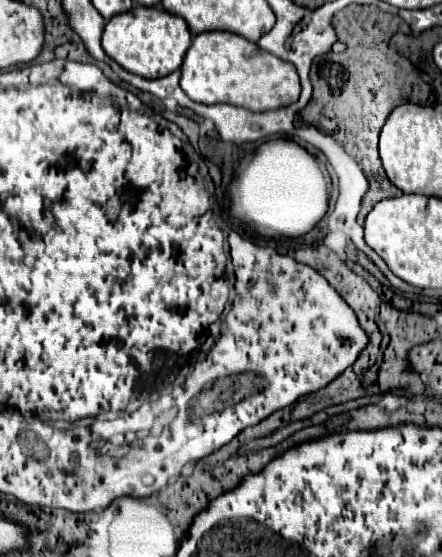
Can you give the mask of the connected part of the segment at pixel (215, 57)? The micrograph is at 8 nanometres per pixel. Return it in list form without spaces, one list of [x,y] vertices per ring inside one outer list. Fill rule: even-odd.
[[[219,30],[201,32],[193,38],[181,66],[181,88],[195,102],[227,102],[251,112],[265,112],[289,106],[297,102],[301,92],[299,76],[291,62],[285,62],[261,50],[257,44],[245,40],[239,34]]]

